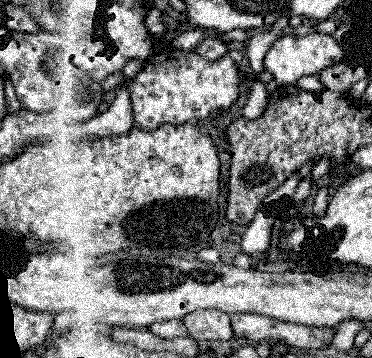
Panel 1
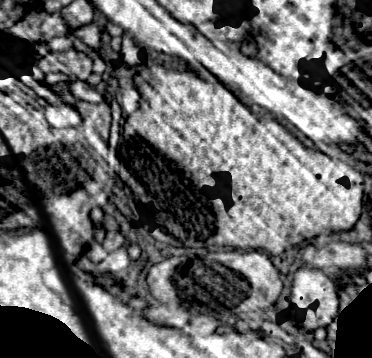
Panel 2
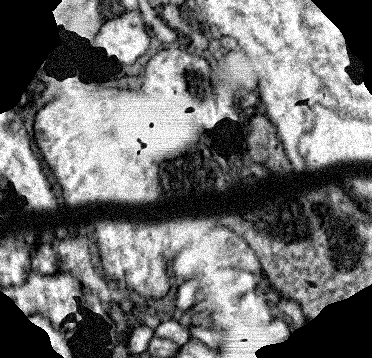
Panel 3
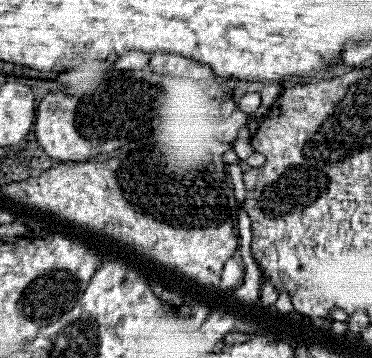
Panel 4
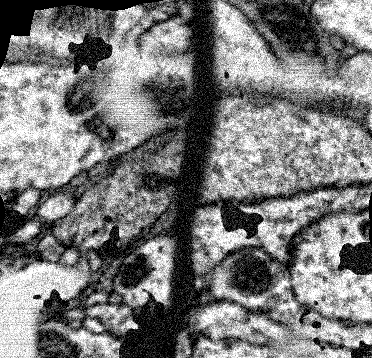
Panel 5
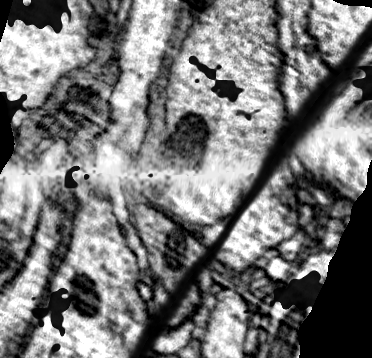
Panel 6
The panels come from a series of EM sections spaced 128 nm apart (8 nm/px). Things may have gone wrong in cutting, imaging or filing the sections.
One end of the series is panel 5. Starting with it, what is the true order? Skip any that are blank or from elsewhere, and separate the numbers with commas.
5, 6, 1, 4, 2, 3

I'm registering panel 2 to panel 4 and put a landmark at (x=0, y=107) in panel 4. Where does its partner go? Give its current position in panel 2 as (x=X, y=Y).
(x=321, y=322)

